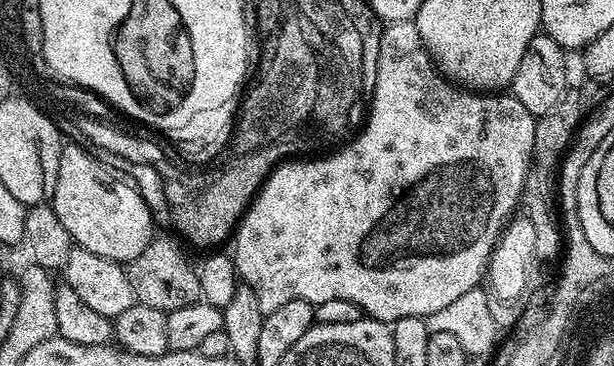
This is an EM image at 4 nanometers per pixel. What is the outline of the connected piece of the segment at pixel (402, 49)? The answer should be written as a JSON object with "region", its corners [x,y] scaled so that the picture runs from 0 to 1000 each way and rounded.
{"region":[[[673,52],[625,66],[614,197],[604,230],[606,260],[601,314],[598,303],[583,380],[570,377],[554,407],[531,421],[536,426],[529,437],[498,432],[495,440],[464,440],[446,456],[383,623],[376,705],[397,781],[422,811],[422,844],[430,861],[448,855],[448,844],[467,833],[467,822],[500,822],[511,833],[526,822],[572,822],[585,833],[599,869],[638,888],[656,866],[710,866],[715,844],[731,844],[735,822],[751,822],[754,801],[774,790],[792,760],[803,675],[844,574],[842,552],[849,555],[852,544],[849,519],[868,445],[875,325],[834,254],[772,254],[733,227],[699,153]]]}

